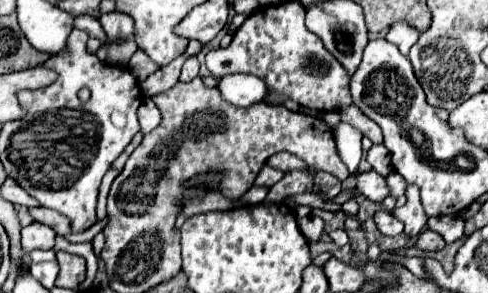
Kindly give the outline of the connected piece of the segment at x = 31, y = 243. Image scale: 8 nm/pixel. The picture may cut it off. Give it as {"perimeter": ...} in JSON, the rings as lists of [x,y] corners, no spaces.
{"perimeter":[[[33,223],[29,227],[23,227],[23,231],[21,231],[23,251],[31,253],[35,249],[53,249],[55,237],[57,237],[55,231],[47,225],[41,225],[41,223]]]}

